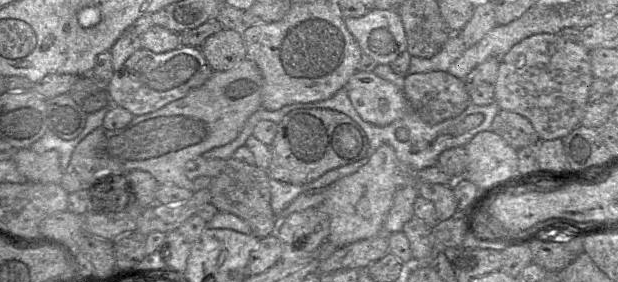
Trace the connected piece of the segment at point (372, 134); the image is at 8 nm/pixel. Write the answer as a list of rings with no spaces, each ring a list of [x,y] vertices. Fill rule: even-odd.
[[[343,88],[325,101],[294,103],[284,106],[276,111],[268,111],[261,108],[250,116],[241,133],[234,141],[222,147],[210,150],[200,157],[227,161],[228,159],[233,158],[233,154],[238,148],[246,144],[247,139],[253,135],[254,128],[260,121],[267,120],[278,124],[288,113],[302,109],[331,109],[333,111],[344,113],[350,117],[366,133],[371,151],[376,151],[382,145],[389,145],[394,149],[396,156],[401,163],[401,174],[403,180],[414,180],[415,172],[436,166],[440,154],[445,150],[454,147],[465,147],[478,133],[491,131],[492,122],[500,111],[499,106],[495,102],[487,106],[477,106],[471,103],[460,115],[454,118],[447,119],[438,124],[428,124],[419,117],[416,111],[414,111],[409,104],[409,110],[404,117],[386,126],[376,126],[364,121],[360,117],[348,97],[346,88]]]

